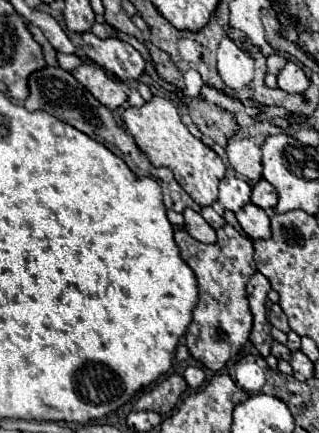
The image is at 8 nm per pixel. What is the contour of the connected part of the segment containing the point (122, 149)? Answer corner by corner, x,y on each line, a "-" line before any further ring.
47,65
47,67
39,69
39,71
33,71
33,73
27,77
27,87
29,87
29,95
27,95
27,99
23,101
23,105
25,105
27,109
31,109
31,111
43,109
43,111
47,111
49,115
53,115
53,117
57,117
57,119
73,125
75,129
87,133
91,139
99,141
99,143
105,145
111,153
115,153
117,157
121,157
121,159
127,163
127,167
129,167
139,179
141,179
141,177
151,177
151,179
155,179
155,181
163,187
163,201
165,201
165,207
167,207
167,209
173,209
173,211
177,211
177,213
183,213
187,207
191,207
191,209
195,207
195,211
201,211
201,207
199,207
197,203
193,205
193,199
191,199
191,197
185,193
185,189
175,181
171,169
165,169
165,167
157,169
157,167
153,167
153,165
149,163
149,159
139,151
139,147
135,145
133,137
131,137
123,127
117,125
117,121
113,119
113,113
111,113
107,107
103,107
69,71

